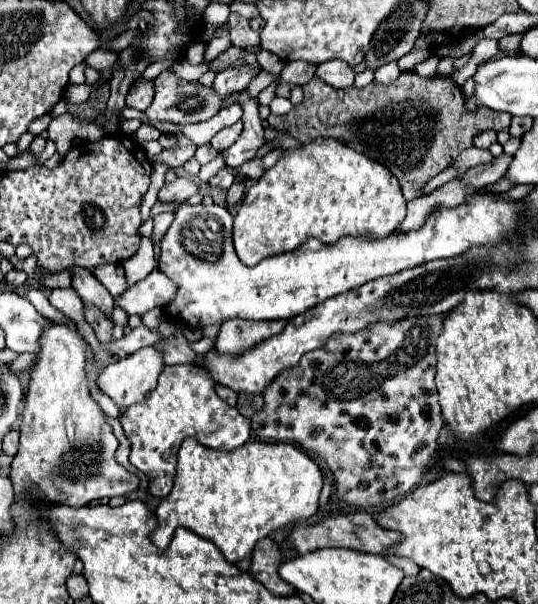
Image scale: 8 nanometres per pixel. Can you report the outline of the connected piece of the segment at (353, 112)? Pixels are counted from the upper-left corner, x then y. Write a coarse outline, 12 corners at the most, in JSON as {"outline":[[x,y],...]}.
{"outline":[[402,72],[390,86],[302,86],[269,127],[320,136],[384,164],[422,196],[482,130],[450,78]]}

